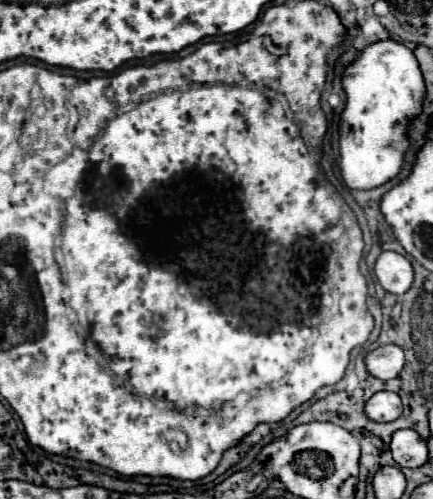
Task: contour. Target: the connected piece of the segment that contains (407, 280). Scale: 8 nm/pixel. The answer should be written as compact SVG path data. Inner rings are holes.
M382 251L376 259L374 273L378 277L378 283L394 295L402 295L410 289L414 281L414 271L410 261L394 251Z

